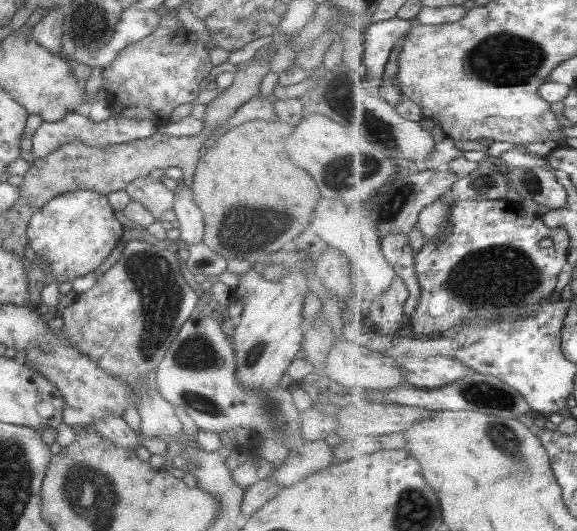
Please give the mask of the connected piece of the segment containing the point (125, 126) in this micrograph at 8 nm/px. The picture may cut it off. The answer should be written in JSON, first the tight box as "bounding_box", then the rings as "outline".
{"bounding_box":[31,112,157,158],"outline":[[[77,112],[66,113],[60,121],[46,122],[41,124],[36,133],[32,135],[31,153],[36,158],[44,157],[50,151],[60,148],[60,145],[68,145],[73,141],[78,141],[82,145],[104,146],[118,145],[127,142],[134,142],[143,138],[150,138],[152,133],[157,133],[157,127],[153,126],[152,120],[133,120],[126,117],[108,117],[102,121],[92,122],[87,117],[78,115]]]}

